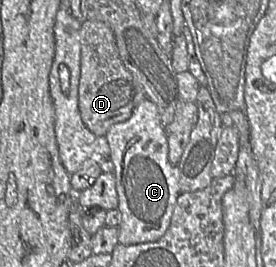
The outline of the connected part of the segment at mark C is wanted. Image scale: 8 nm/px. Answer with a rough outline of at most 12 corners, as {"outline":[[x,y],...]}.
{"outline":[[157,106],[105,135],[118,243],[155,242],[181,191]]}

